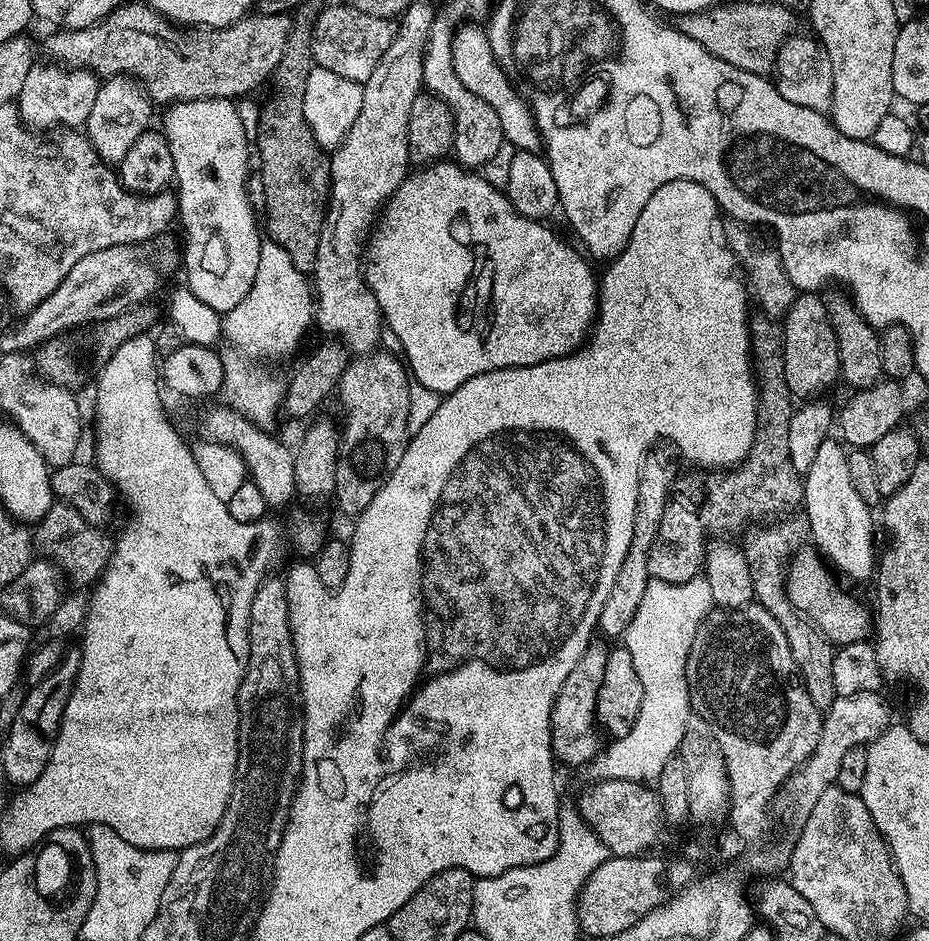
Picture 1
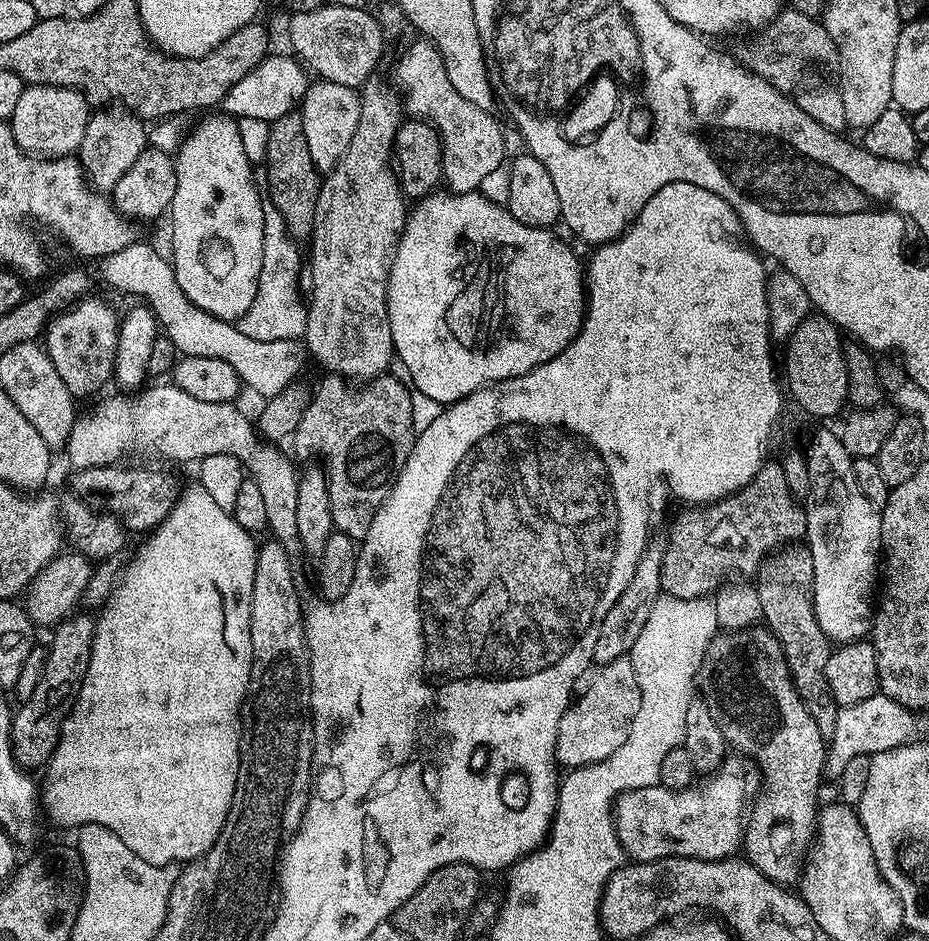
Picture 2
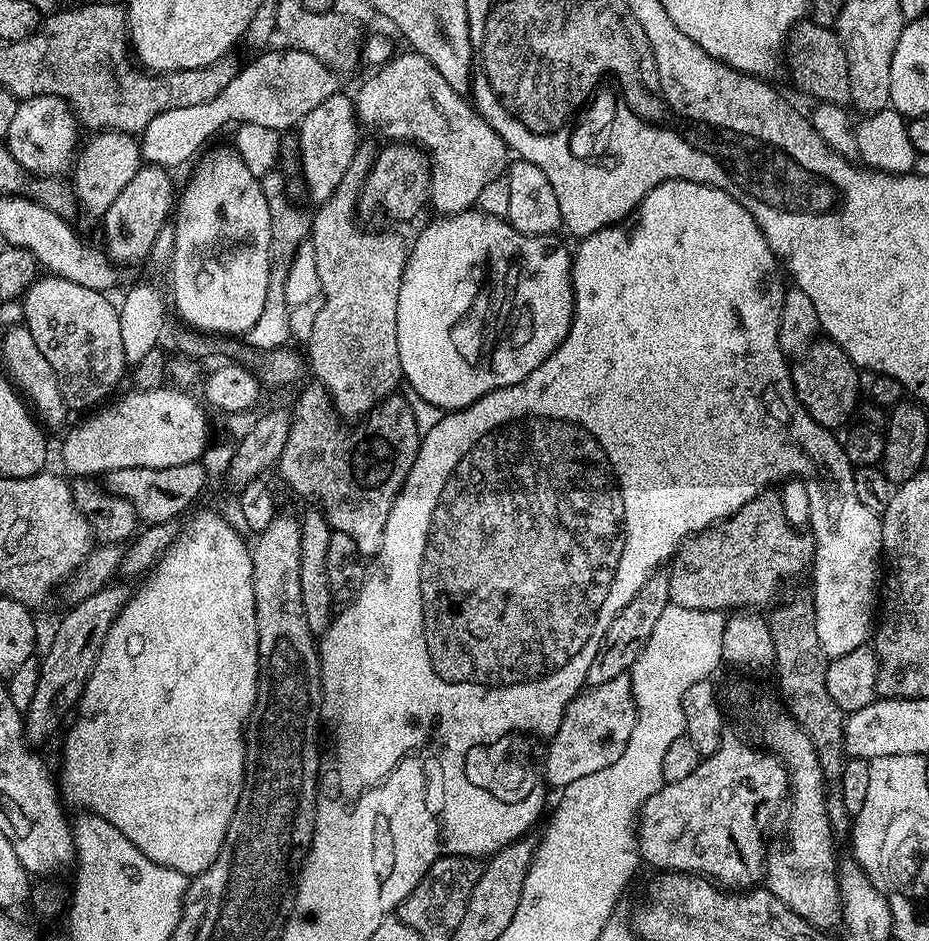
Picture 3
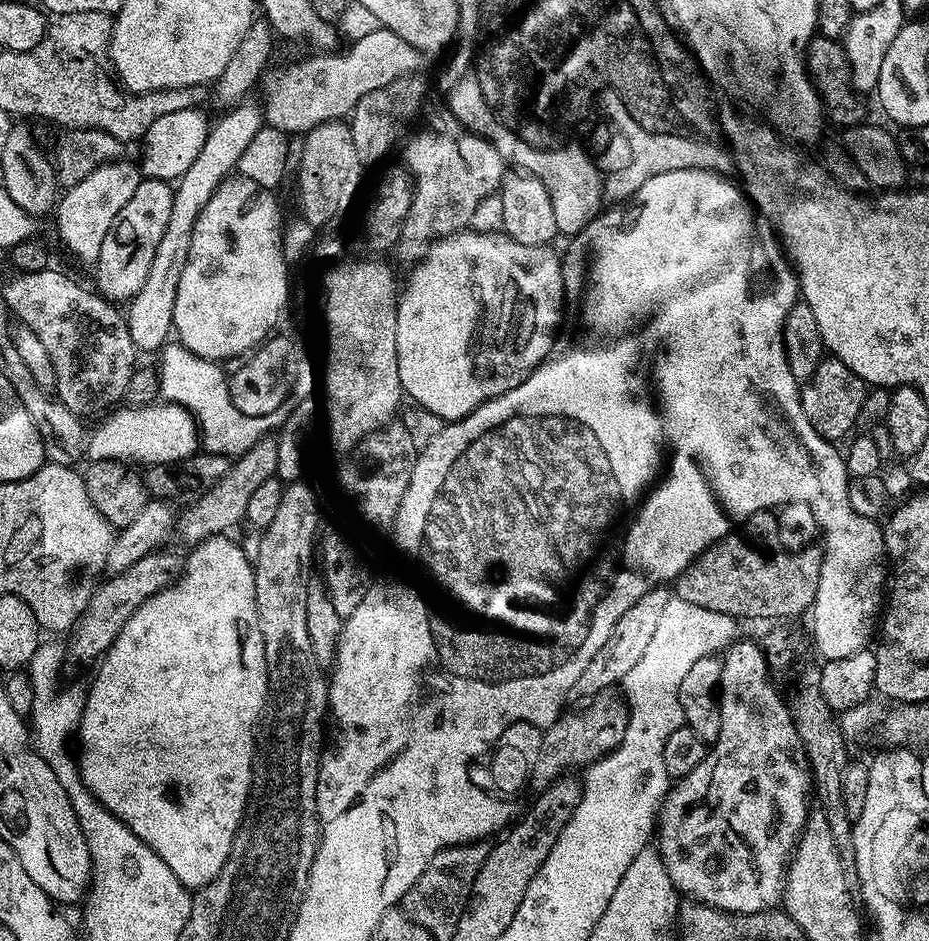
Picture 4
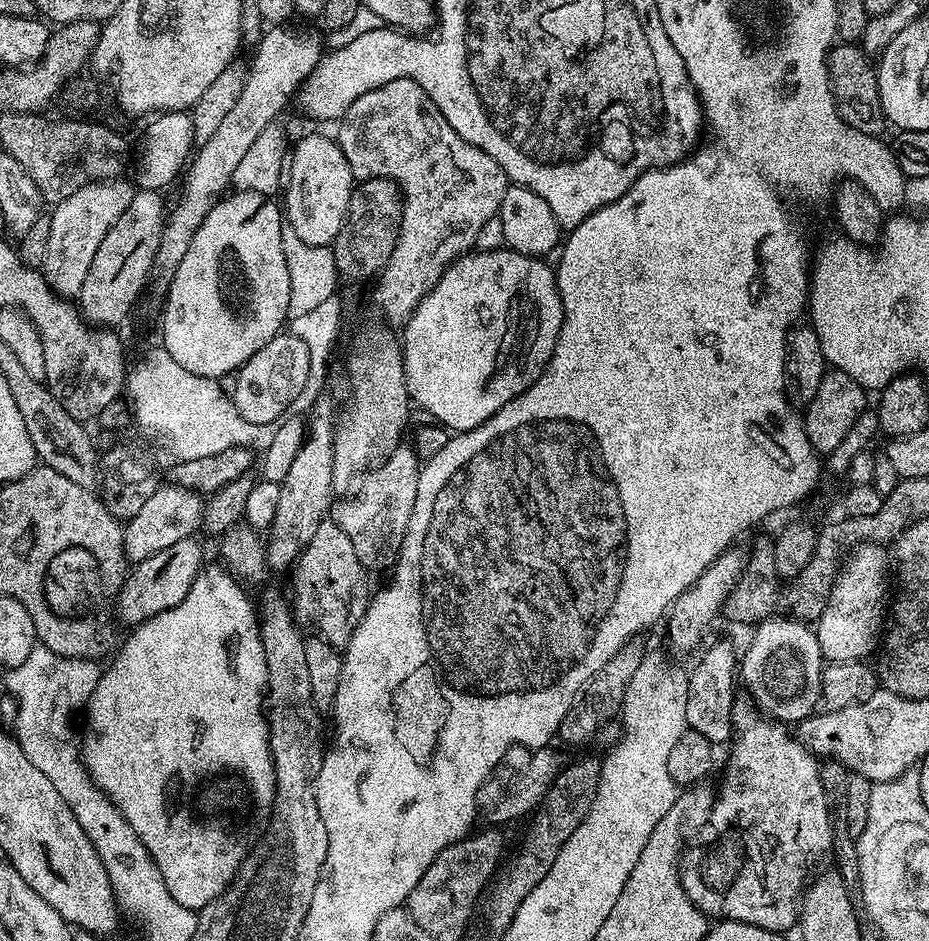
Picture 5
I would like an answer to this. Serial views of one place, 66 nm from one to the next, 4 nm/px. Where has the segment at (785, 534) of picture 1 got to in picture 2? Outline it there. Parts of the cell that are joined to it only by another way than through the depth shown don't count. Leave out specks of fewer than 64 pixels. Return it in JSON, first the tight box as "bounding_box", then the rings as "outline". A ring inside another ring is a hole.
{"bounding_box":[754,544,839,736],"outline":[[[794,544],[781,549],[761,565],[754,587],[762,605],[761,619],[783,648],[792,680],[799,690],[799,696],[803,698],[807,712],[825,736],[830,736],[839,707],[829,694],[826,682],[825,670],[832,644],[818,626],[814,603],[815,581],[816,560],[813,549],[806,547],[806,544]]]}

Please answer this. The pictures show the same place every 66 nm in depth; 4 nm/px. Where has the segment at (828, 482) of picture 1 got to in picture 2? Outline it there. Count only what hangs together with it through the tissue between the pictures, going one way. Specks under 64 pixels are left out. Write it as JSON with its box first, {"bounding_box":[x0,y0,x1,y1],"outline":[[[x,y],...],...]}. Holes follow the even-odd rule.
{"bounding_box":[806,500,882,645],"outline":[[[820,500],[807,502],[806,524],[816,531],[816,540],[824,544],[836,536],[836,548],[816,548],[816,581],[814,603],[818,626],[829,640],[837,645],[849,644],[852,640],[863,640],[869,635],[874,619],[874,597],[868,593],[868,572],[879,573],[882,568],[880,535],[876,528],[880,524],[880,512],[874,506],[868,508],[820,508]]]}

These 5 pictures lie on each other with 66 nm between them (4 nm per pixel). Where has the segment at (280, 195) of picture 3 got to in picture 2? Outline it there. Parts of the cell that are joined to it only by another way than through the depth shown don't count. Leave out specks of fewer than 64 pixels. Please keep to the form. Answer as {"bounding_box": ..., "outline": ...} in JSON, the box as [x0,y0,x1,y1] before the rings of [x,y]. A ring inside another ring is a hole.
{"bounding_box":[238,198,308,340],"outline":[[[269,198],[262,199],[262,270],[258,274],[258,294],[250,310],[241,316],[238,326],[250,338],[259,340],[300,340],[306,330],[308,309],[300,301],[300,248],[298,240],[288,232],[286,222],[277,206]]]}

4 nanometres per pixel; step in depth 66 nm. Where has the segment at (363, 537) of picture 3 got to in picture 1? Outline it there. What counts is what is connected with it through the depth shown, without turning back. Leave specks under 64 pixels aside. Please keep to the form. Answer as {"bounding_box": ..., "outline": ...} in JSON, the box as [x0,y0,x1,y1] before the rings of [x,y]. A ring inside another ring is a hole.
{"bounding_box":[334,350,412,518],"outline":[[[377,350],[353,359],[341,376],[338,396],[344,407],[344,424],[340,428],[334,499],[349,518],[359,516],[370,506],[398,462],[402,462],[402,454],[406,454],[412,384],[405,361],[392,350]]]}

